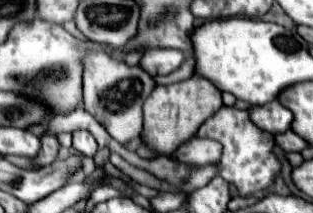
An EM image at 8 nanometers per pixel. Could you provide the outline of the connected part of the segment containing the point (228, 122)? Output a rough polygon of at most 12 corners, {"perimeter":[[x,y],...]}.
{"perimeter":[[223,105],[195,133],[223,145],[219,177],[239,197],[281,173],[271,133]]}

